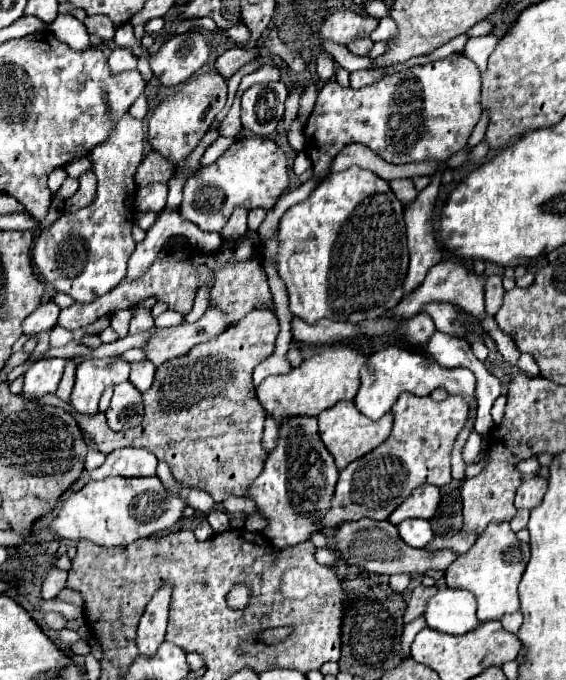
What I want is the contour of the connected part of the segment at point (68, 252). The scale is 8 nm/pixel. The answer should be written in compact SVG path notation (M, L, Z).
M124 114L124 118L116 122L110 138L90 152L94 174L98 178L98 196L94 204L78 212L62 212L60 218L48 230L42 230L34 242L32 258L42 278L58 292L72 296L76 302L92 302L104 296L126 276L128 258L136 248L130 232L134 226L134 174L142 156L142 122Z

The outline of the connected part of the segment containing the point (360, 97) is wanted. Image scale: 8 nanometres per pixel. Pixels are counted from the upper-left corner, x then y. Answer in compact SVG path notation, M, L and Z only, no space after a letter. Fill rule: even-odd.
M450 54L442 60L428 62L422 66L412 66L406 68L398 74L392 74L384 80L378 80L372 86L352 90L352 88L342 88L340 84L324 84L318 102L304 126L304 138L306 138L306 148L304 152L312 160L314 166L314 178L324 180L330 172L330 166L338 152L348 146L348 144L364 144L368 146L378 158L390 162L390 164L408 164L408 162L420 162L424 158L436 158L436 160L448 160L452 154L460 152L474 126L480 120L480 70L478 66L466 58L464 54Z

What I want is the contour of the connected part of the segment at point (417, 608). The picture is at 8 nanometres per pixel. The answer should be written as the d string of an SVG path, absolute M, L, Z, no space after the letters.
M418 586L418 588L412 592L410 600L408 600L408 610L406 610L404 622L410 622L410 620L414 620L416 616L422 616L422 614L424 614L424 610L426 610L428 600L430 600L436 592L438 592L438 588L436 588L436 586L432 586L432 588Z

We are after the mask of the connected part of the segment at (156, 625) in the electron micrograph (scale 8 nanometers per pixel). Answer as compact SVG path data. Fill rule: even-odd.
M162 584L152 596L150 604L138 626L138 650L142 656L154 656L164 642L166 622L168 622L168 604L172 596L172 584Z

